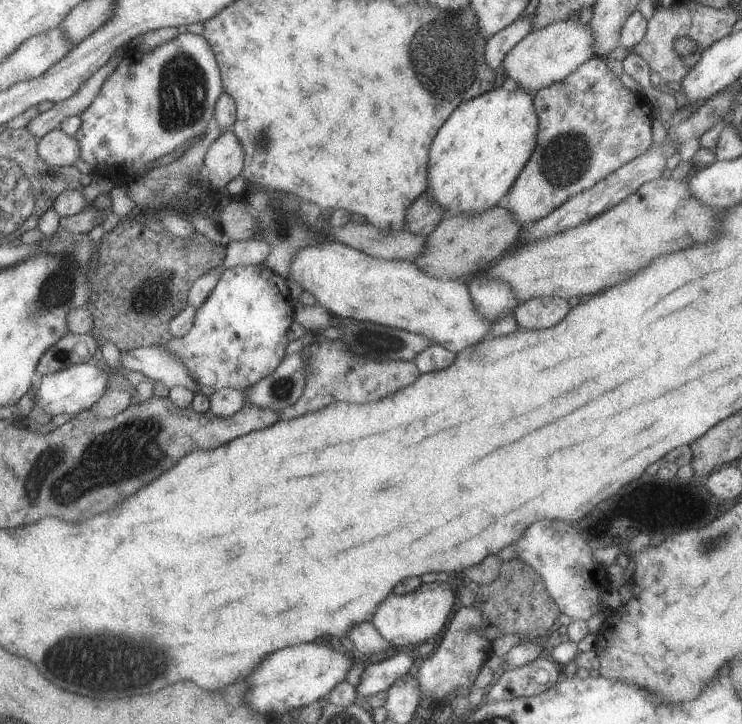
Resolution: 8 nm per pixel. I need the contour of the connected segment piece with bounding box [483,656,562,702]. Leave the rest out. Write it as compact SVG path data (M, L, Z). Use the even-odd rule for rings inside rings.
M540 656L523 666L505 670L497 681L490 687L489 692L483 694L488 702L505 701L515 697L529 697L549 690L562 677L561 667L548 656Z

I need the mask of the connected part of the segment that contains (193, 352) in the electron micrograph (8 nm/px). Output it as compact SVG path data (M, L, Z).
M266 264L255 266L235 266L229 268L221 276L217 288L209 296L209 300L198 308L193 330L185 338L173 337L166 344L167 348L177 354L191 372L191 376L201 386L211 386L213 389L228 389L246 391L252 388L275 370L285 360L289 346L289 330L293 330L297 305L291 297L288 278L279 276Z

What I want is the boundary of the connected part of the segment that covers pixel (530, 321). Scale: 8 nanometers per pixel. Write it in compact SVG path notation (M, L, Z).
M559 297L530 298L513 308L517 328L547 328L557 324L569 310L567 299Z

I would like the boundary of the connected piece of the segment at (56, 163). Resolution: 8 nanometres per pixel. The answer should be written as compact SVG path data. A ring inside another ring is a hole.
M55 129L40 139L39 156L53 168L75 165L82 158L81 146L77 137L71 138L63 130Z

